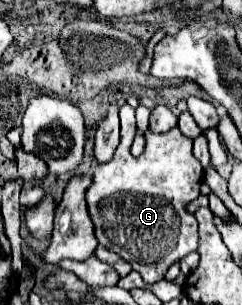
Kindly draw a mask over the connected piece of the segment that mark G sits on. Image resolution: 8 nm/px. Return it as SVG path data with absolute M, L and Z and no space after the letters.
M120 108L120 144L110 162L96 162L92 184L86 190L86 204L94 222L98 244L124 258L146 284L164 278L170 264L196 250L196 218L186 210L200 196L202 166L192 154L192 140L178 127L166 134L146 132L146 148L134 158L130 146L136 134L134 108Z

